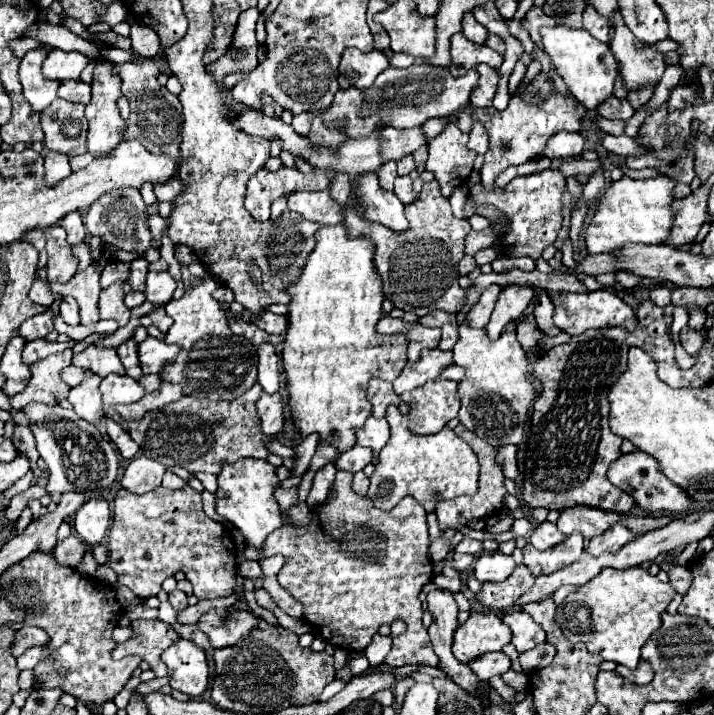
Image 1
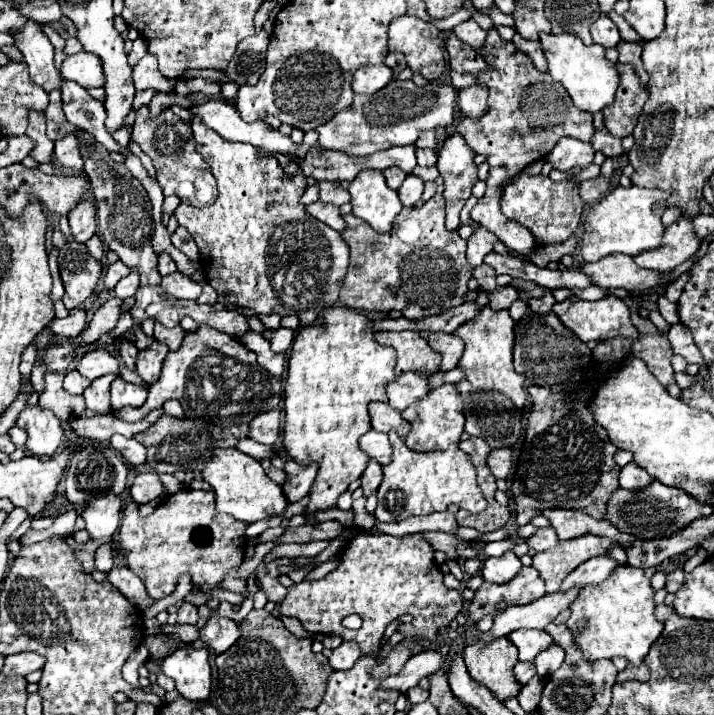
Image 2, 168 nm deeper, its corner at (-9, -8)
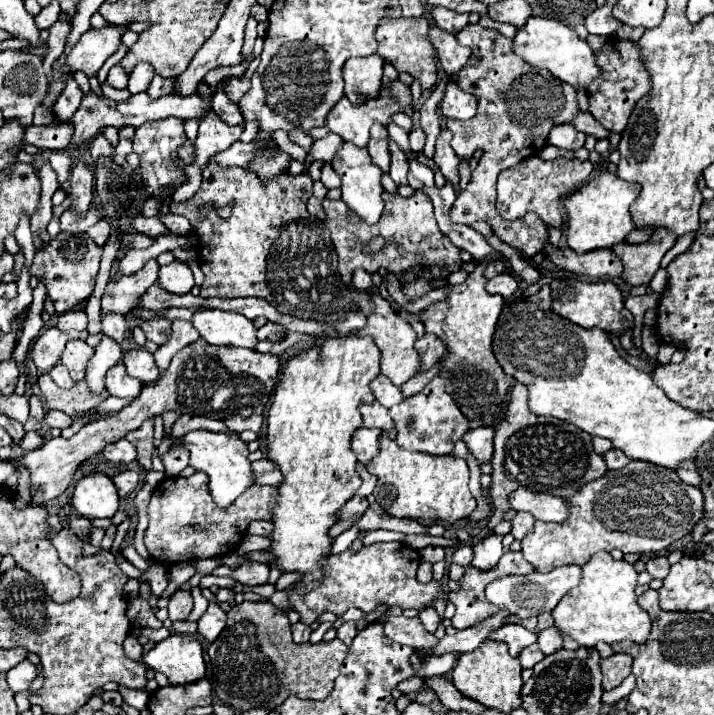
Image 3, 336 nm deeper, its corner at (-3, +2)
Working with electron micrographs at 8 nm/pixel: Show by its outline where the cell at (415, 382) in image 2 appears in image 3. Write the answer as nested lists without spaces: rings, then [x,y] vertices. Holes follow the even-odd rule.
[[[384,374],[376,376],[372,382],[370,382],[370,390],[374,394],[374,398],[384,406],[384,408],[392,408],[396,404],[400,404],[404,398],[400,394],[400,388],[398,386],[392,386],[392,382],[388,382],[388,378]]]

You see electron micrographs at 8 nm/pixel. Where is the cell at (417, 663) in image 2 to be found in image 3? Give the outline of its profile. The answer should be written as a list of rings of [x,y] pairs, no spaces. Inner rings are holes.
[[[500,608],[500,614],[494,618],[488,618],[484,622],[480,622],[480,626],[472,626],[468,630],[458,630],[454,636],[444,636],[438,646],[434,648],[434,654],[446,654],[446,652],[472,652],[476,650],[492,630],[500,628],[504,624],[504,618],[508,616],[508,612],[504,608]]]

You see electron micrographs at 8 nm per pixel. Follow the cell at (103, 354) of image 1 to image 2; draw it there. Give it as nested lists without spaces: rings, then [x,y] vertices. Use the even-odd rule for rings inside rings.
[[[92,350],[86,352],[78,362],[76,362],[76,370],[88,378],[88,380],[96,380],[104,374],[116,374],[120,376],[120,366],[118,366],[118,358],[112,356],[106,350]]]

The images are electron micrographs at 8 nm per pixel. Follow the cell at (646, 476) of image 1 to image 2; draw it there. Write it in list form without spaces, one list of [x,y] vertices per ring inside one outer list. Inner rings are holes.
[[[630,462],[620,470],[620,488],[624,490],[644,490],[652,482],[654,478],[646,472],[646,468],[638,466],[636,462]]]

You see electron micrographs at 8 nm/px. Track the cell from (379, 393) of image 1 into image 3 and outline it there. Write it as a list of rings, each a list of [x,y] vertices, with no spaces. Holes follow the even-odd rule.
[[[380,402],[362,404],[360,406],[360,412],[362,412],[362,418],[364,418],[364,426],[366,428],[378,428],[378,430],[386,432],[390,438],[396,436],[394,422],[392,422],[388,410],[384,406],[380,406]]]

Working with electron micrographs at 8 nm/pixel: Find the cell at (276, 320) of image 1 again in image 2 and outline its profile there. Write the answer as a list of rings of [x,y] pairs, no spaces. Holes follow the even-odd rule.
[[[276,328],[276,330],[272,330],[272,332],[262,332],[270,342],[272,342],[272,348],[274,350],[278,350],[278,352],[286,352],[288,348],[290,348],[290,344],[292,344],[292,340],[294,340],[294,330],[290,330],[290,328]]]

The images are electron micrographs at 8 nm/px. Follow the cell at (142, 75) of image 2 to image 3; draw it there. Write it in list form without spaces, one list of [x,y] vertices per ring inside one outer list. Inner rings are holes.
[[[146,62],[138,64],[134,68],[134,72],[130,74],[130,80],[128,80],[128,92],[130,94],[136,94],[136,92],[144,92],[148,88],[148,82],[152,80],[154,76],[154,68]]]

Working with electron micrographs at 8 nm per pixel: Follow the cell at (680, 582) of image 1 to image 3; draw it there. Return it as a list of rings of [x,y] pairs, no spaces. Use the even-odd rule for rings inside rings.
[[[658,556],[658,558],[652,558],[652,560],[646,562],[646,570],[648,570],[648,574],[652,578],[664,580],[666,574],[668,574],[668,568],[670,568],[670,564],[668,564],[668,560],[664,556]]]

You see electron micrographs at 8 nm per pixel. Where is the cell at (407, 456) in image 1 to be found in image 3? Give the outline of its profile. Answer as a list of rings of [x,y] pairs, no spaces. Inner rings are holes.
[[[386,434],[380,436],[380,452],[366,466],[370,474],[378,476],[374,490],[376,502],[396,518],[426,518],[454,524],[468,518],[476,510],[476,500],[468,490],[468,466],[464,460],[452,456],[430,456],[404,450]]]

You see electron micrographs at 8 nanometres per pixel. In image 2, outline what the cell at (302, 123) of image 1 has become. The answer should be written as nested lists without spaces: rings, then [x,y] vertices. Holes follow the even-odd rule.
[[[392,80],[380,92],[366,96],[354,94],[350,108],[338,112],[330,122],[316,128],[318,142],[324,148],[340,150],[352,156],[368,156],[378,150],[388,150],[392,146],[410,146],[416,142],[422,130],[434,130],[438,126],[446,128],[454,122],[454,102],[458,90],[442,80],[432,80],[426,86],[416,86],[412,80]]]

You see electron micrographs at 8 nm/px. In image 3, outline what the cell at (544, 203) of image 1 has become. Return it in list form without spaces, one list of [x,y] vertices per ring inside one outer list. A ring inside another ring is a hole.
[[[530,156],[516,164],[514,168],[504,170],[498,176],[498,200],[496,200],[496,210],[500,216],[506,220],[516,220],[524,216],[526,212],[536,212],[544,224],[562,228],[562,200],[566,194],[578,190],[588,176],[592,174],[594,166],[592,162],[580,162],[576,158],[558,158],[552,162],[546,162],[538,156]]]

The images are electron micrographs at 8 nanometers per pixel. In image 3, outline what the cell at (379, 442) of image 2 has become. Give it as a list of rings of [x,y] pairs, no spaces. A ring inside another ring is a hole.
[[[358,428],[352,434],[352,452],[356,454],[358,462],[368,464],[378,450],[378,438],[380,438],[380,430],[368,430],[368,428]]]

